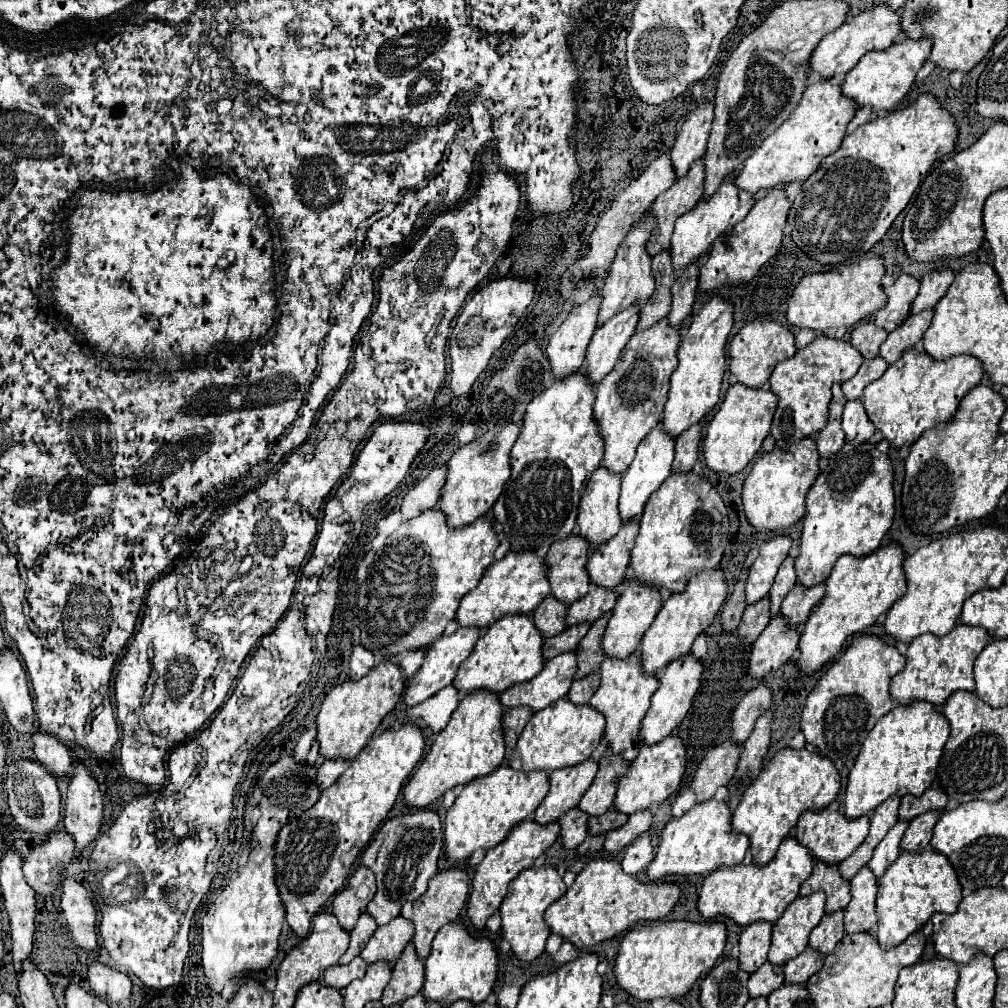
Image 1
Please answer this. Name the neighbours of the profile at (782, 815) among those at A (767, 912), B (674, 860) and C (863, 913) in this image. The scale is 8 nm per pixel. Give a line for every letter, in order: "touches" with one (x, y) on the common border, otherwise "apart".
A: touches (774, 854)
B: touches (739, 831)
C: apart

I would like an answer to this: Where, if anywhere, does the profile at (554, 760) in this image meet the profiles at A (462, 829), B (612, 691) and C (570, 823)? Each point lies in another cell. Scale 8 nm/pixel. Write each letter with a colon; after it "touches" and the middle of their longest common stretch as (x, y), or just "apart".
A: touches (527, 771)
B: touches (601, 714)
C: apart

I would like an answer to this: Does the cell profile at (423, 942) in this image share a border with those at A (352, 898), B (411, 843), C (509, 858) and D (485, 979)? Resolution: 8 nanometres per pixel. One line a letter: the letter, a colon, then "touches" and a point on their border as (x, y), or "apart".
A: apart
B: touches (421, 895)
C: touches (468, 894)
D: touches (436, 934)

